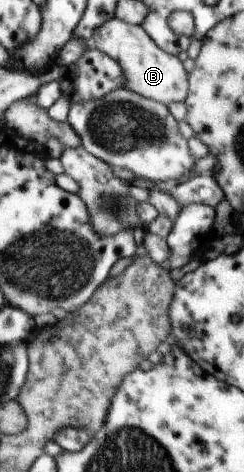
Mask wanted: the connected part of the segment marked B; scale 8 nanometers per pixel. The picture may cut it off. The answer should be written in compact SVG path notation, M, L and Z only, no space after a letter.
M114 17L108 18L93 32L92 39L97 50L116 60L126 90L165 106L185 101L188 95L188 74L183 71L182 62L175 55L162 51L141 26L125 24Z

